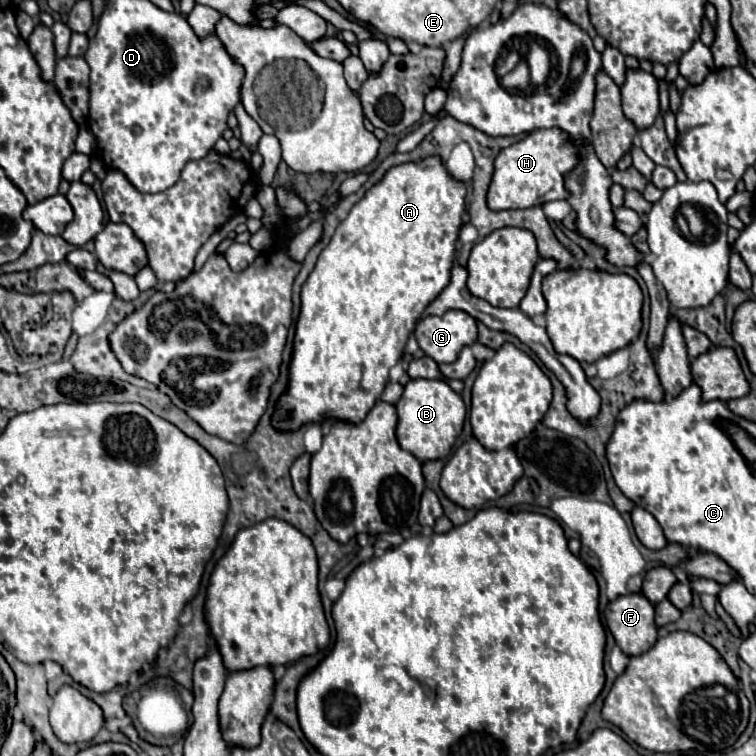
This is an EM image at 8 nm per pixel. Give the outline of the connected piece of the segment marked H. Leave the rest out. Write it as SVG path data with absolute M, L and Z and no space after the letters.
M548 128L548 130L534 130L524 140L504 148L494 162L494 176L488 188L488 206L492 210L512 210L512 208L530 208L530 206L542 206L552 200L564 200L570 196L570 192L564 186L564 178L580 164L580 146L570 140L570 136L560 128Z

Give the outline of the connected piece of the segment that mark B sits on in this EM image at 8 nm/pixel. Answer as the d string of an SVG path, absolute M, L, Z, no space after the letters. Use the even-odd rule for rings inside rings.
M416 378L404 386L404 394L396 404L398 410L398 428L396 436L404 450L414 454L420 462L446 458L456 442L456 436L462 432L466 406L444 380L424 380Z

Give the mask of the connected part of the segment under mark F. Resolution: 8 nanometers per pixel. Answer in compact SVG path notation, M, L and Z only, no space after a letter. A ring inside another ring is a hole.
M624 594L604 610L606 626L626 656L638 656L656 642L654 606L644 594Z

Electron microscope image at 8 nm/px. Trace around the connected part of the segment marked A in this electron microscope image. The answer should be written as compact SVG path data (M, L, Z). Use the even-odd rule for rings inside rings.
M426 156L420 162L404 162L390 168L386 176L354 204L346 220L336 228L330 244L320 252L316 268L302 286L302 308L290 362L290 386L272 416L272 424L278 430L296 430L304 422L320 422L324 418L364 420L382 396L388 370L400 360L416 320L450 282L468 190L470 186L466 182L450 176L440 156Z

